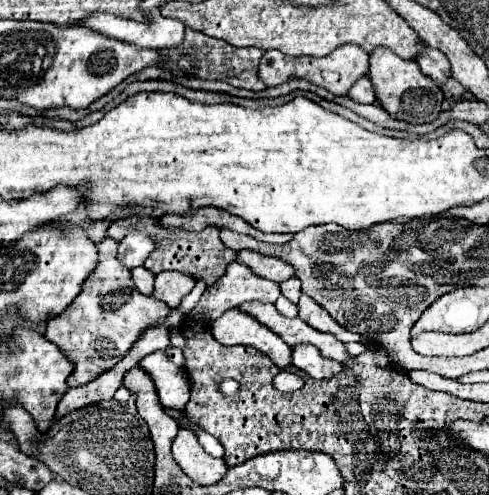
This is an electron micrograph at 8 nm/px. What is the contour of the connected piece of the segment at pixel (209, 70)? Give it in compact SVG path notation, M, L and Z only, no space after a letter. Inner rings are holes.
M191 28L185 30L185 46L177 46L177 50L161 50L163 54L169 54L173 62L177 62L185 74L203 78L203 80L221 80L237 88L247 90L265 90L267 84L259 78L257 66L263 58L263 50L259 48L235 48L223 40L209 38L201 32L195 32Z

